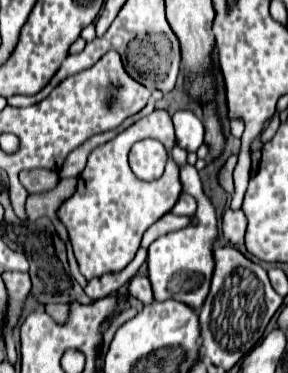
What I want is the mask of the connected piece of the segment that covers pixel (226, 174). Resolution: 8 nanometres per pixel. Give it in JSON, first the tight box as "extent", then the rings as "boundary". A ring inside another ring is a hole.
{"extent":[218,154,238,194],"boundary":[[[232,154],[232,156],[226,160],[226,164],[220,168],[220,172],[218,172],[218,184],[220,184],[228,194],[234,192],[234,184],[232,184],[232,170],[234,170],[234,166],[236,166],[236,160],[238,160],[238,156]]]}

